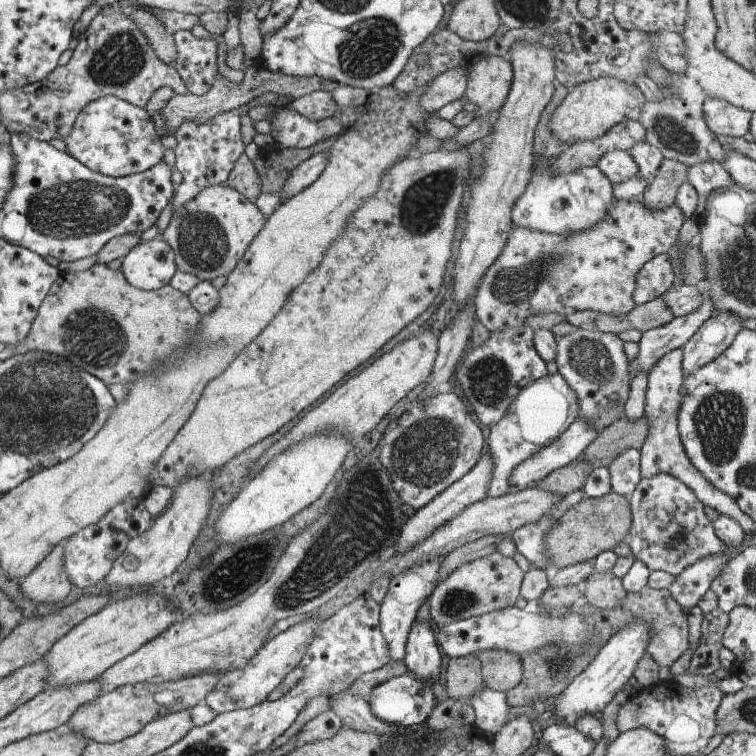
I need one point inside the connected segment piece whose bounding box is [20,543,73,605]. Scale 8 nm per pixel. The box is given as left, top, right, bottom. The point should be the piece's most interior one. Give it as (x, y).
(49, 582)

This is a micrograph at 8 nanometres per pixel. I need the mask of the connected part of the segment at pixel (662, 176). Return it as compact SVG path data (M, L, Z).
M663 159L656 178L646 187L641 199L649 209L663 209L675 202L680 186L687 182L689 167L674 159Z

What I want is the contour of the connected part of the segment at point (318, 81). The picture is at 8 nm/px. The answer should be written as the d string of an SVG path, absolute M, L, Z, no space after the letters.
M260 63L246 68L245 77L242 79L243 81L241 83L231 83L228 79L218 73L215 76L213 85L208 89L208 92L205 92L203 95L196 96L191 93L190 96L173 96L161 111L166 116L168 126L167 134L172 135L184 121L198 121L199 123L209 121L211 118L214 118L223 112L247 104L252 98L262 92L277 91L282 95L292 96L292 98L297 99L298 97L310 94L314 91L328 91L331 93L339 85L334 81L323 79L318 75L312 75L311 77L295 77L266 70Z

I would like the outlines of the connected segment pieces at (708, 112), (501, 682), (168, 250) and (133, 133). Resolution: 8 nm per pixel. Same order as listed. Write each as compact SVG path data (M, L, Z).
M706 99L703 113L708 128L716 135L743 137L749 130L753 113L728 101Z
M496 649L476 655L481 662L481 677L489 689L506 693L524 679L521 655Z
M160 237L140 242L124 257L121 271L139 289L161 289L177 274L176 251Z
M105 96L89 102L82 109L80 116L76 118L71 133L64 140L68 146L67 152L77 158L78 162L85 163L90 170L98 171L103 175L125 177L144 172L160 163L162 156L164 156L164 146L160 142L161 136L156 134L156 128L152 124L151 116L148 116L148 113L145 108L138 108L132 103L115 96Z

